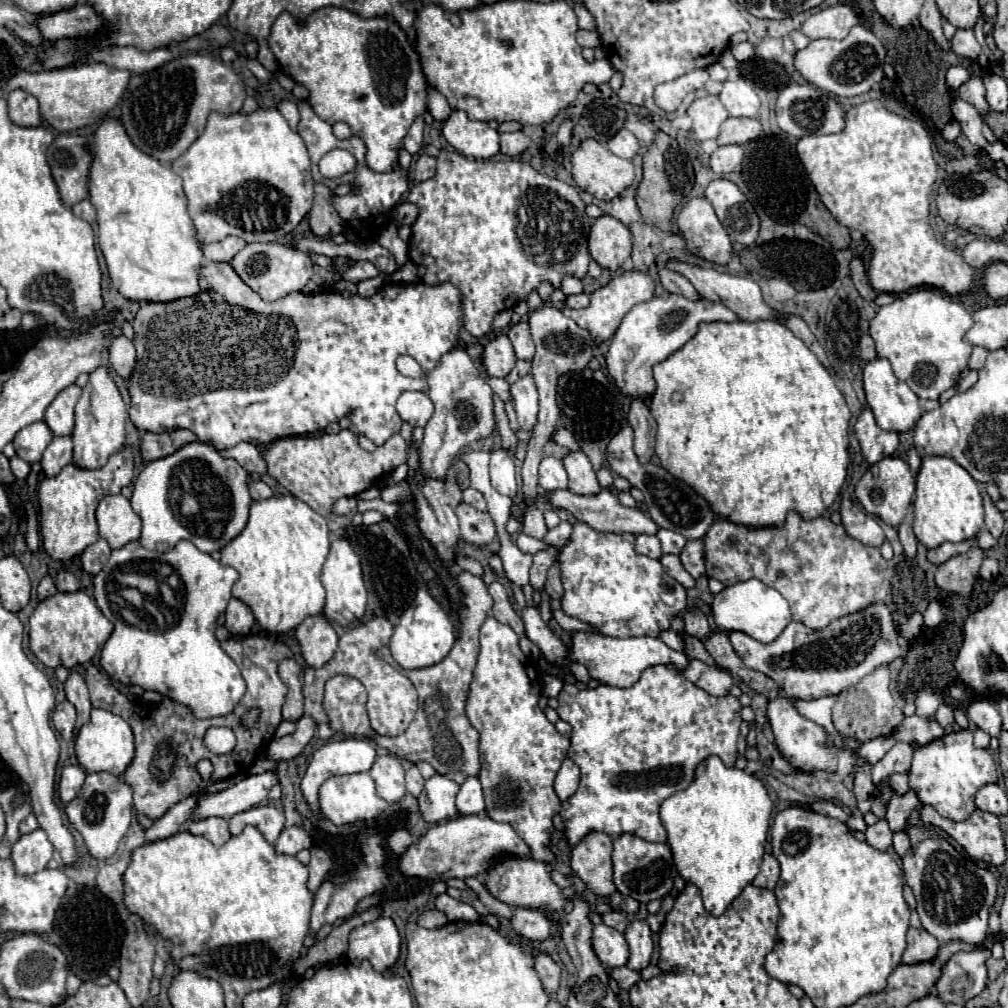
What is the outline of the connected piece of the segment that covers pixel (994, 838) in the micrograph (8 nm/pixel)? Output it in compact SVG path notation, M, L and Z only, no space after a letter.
M923 806L919 812L919 818L925 826L937 826L945 830L951 838L957 840L965 848L965 852L975 858L983 860L987 864L999 866L1005 862L1007 850L1003 844L1003 830L999 816L975 810L967 820L953 822L949 818L943 818L937 814L935 808Z

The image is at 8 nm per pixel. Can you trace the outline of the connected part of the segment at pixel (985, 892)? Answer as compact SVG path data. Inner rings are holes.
M925 838L903 858L905 882L911 886L917 900L917 914L923 928L947 944L951 940L981 944L987 936L987 916L995 902L997 880L987 870L977 866L971 858L961 856L945 838Z

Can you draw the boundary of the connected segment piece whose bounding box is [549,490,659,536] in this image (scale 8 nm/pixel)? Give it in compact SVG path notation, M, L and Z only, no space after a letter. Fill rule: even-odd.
M557 490L557 492L551 492L549 500L551 500L553 506L569 510L577 520L593 526L599 532L615 532L615 534L629 532L629 534L637 536L637 534L657 534L657 530L659 530L657 524L649 516L645 516L639 508L623 506L619 502L617 494L611 492L611 490L603 490L597 496L577 496L577 494L569 492L569 490Z

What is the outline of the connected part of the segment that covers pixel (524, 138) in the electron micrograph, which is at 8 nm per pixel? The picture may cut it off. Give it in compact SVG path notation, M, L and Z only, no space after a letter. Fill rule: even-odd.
M519 130L519 132L505 132L501 134L501 152L507 156L517 156L521 152L525 152L531 144L531 138Z

